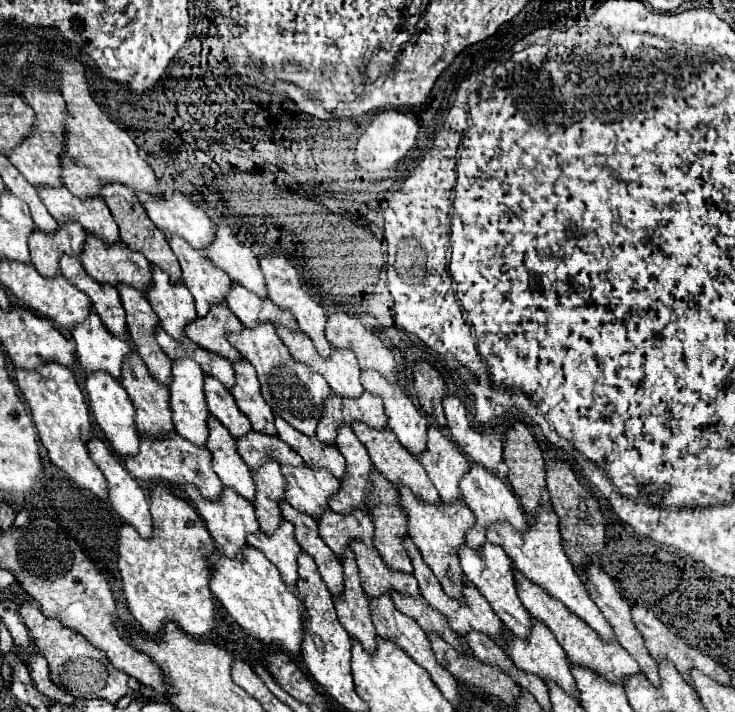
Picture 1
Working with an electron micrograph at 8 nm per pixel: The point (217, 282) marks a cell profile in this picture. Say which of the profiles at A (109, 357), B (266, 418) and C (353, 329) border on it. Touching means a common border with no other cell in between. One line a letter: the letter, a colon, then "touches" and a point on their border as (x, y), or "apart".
A: apart
B: apart
C: apart

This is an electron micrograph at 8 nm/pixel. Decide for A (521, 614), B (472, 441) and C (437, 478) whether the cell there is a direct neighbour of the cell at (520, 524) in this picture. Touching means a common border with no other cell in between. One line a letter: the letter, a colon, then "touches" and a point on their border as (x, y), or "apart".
A: touches (473, 548)
B: touches (483, 467)
C: touches (459, 484)

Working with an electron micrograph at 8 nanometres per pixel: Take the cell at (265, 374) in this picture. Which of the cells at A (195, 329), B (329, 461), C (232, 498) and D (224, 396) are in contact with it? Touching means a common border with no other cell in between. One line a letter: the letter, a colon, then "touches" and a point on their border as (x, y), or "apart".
A: touches (233, 345)
B: touches (294, 427)
C: apart
D: apart

